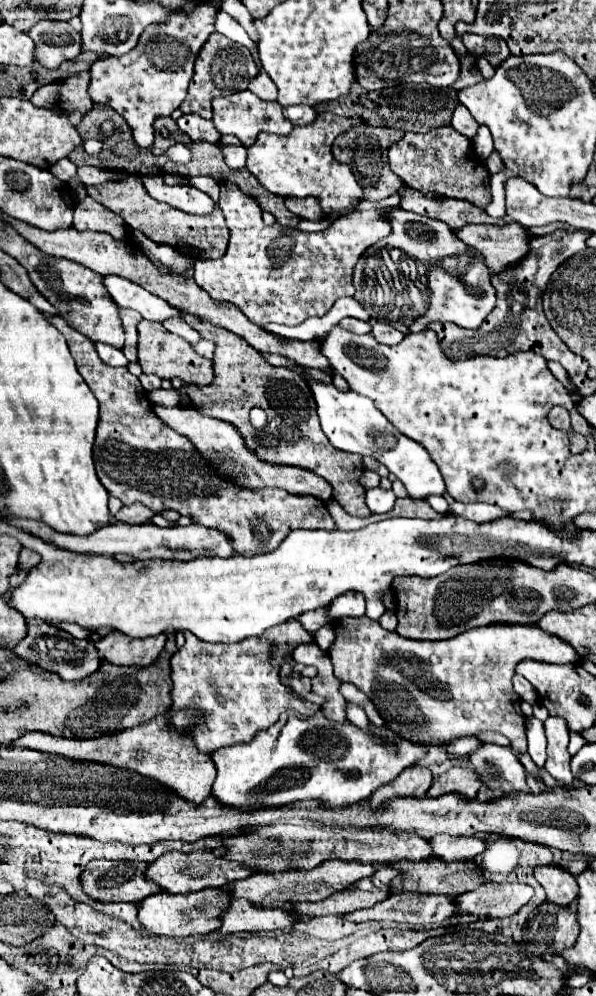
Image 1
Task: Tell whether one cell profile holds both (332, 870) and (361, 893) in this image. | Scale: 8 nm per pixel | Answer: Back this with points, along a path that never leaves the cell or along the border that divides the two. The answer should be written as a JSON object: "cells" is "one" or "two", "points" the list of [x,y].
{"cells":"two","points":[[325,900],[330,896],[337,895],[338,892],[343,892],[353,887],[355,883],[358,883],[358,880],[373,876],[377,871]]}

